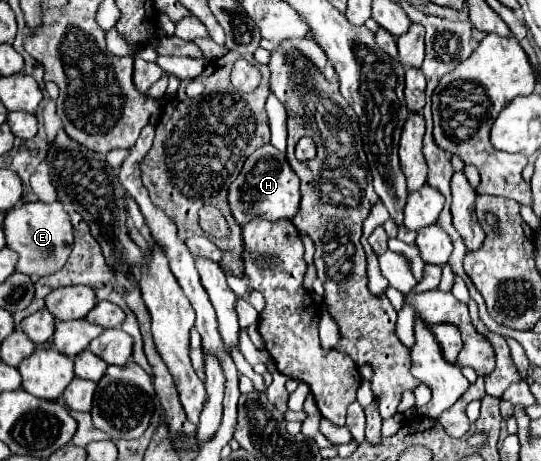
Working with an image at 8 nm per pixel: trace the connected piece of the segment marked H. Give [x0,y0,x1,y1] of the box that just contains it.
[228,145,300,227]

